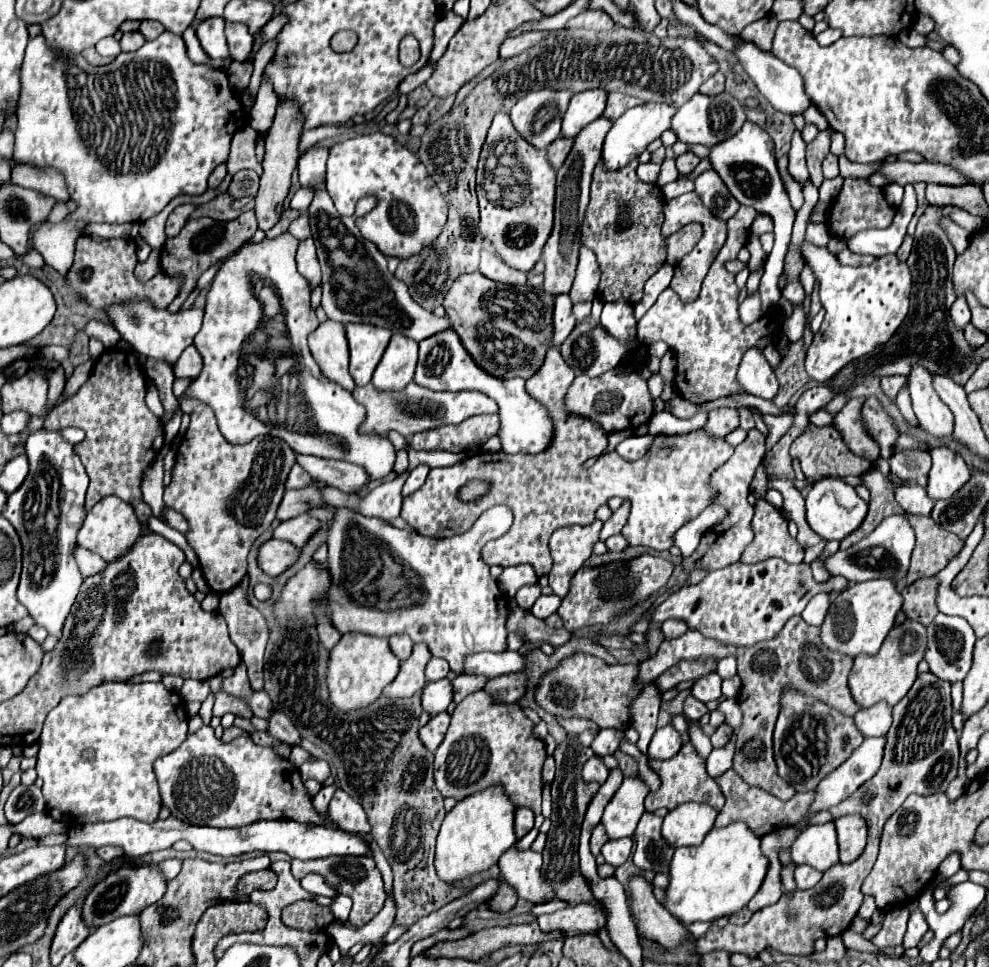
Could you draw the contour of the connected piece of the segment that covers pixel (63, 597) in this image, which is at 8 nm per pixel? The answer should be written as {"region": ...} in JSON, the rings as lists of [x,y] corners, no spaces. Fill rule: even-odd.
{"region":[[[39,428],[31,432],[25,448],[29,476],[21,488],[9,496],[3,512],[23,544],[23,572],[17,598],[39,626],[45,626],[49,634],[61,634],[71,604],[83,584],[73,550],[77,546],[77,532],[87,516],[85,492],[89,478],[73,446],[57,430]],[[39,518],[43,518],[43,522],[39,522]],[[49,518],[53,518],[55,524],[45,522]]]}

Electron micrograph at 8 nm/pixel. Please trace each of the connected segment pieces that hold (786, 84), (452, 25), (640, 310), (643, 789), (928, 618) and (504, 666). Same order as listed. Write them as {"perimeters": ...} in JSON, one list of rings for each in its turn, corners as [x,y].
{"perimeters":[[[[741,42],[741,46],[735,50],[739,62],[743,64],[745,72],[749,74],[749,78],[755,82],[755,86],[759,88],[759,92],[771,102],[771,106],[783,114],[803,114],[809,106],[813,106],[811,98],[805,94],[805,88],[803,88],[803,78],[799,76],[799,72],[787,64],[783,64],[779,58],[775,58],[773,54],[767,54],[767,52],[761,52],[755,44],[751,42]]],[[[441,12],[441,16],[439,16],[439,20],[437,20],[437,24],[435,24],[435,34],[433,34],[435,40],[433,40],[433,50],[431,50],[431,54],[429,54],[427,66],[431,66],[431,64],[437,62],[437,58],[445,52],[449,40],[451,40],[453,34],[461,28],[463,22],[465,22],[465,20],[463,20],[461,16],[457,16],[455,12]]],[[[665,264],[657,274],[653,274],[649,280],[647,280],[647,284],[645,284],[645,294],[643,294],[643,298],[635,304],[635,320],[639,320],[653,304],[655,304],[655,300],[657,300],[657,296],[665,290],[665,288],[669,288],[669,284],[671,284],[671,278],[673,278],[673,266],[671,264]]],[[[639,774],[623,778],[619,790],[607,804],[603,812],[603,820],[601,820],[609,838],[633,836],[645,812],[643,800],[647,794],[649,794],[649,786],[641,780]]],[[[921,578],[903,588],[903,612],[907,618],[917,620],[921,624],[928,626],[931,624],[939,610],[936,606],[936,593],[939,586],[939,580],[933,578]]],[[[481,652],[471,654],[465,658],[465,672],[467,674],[485,674],[489,678],[503,676],[503,674],[515,674],[525,670],[525,658],[519,652]]]]}

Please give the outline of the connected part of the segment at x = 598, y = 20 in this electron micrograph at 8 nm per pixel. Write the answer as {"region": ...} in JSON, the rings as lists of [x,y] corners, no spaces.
{"region":[[[581,12],[579,16],[575,16],[573,20],[569,20],[568,27],[585,28],[586,30],[610,30],[614,26],[614,22],[609,20],[607,14],[603,12]]]}

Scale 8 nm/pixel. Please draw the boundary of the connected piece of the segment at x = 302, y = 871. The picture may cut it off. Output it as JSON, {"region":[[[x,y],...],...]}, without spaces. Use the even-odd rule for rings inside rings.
{"region":[[[331,856],[331,858],[323,858],[323,860],[291,860],[291,872],[297,880],[301,880],[305,874],[315,872],[319,876],[323,876],[323,880],[337,888],[341,894],[347,894],[353,900],[353,912],[349,916],[349,924],[355,928],[361,928],[363,924],[367,924],[373,916],[379,914],[379,910],[385,904],[385,890],[383,890],[383,880],[381,880],[381,872],[377,870],[373,858],[359,858],[359,856]]]}

